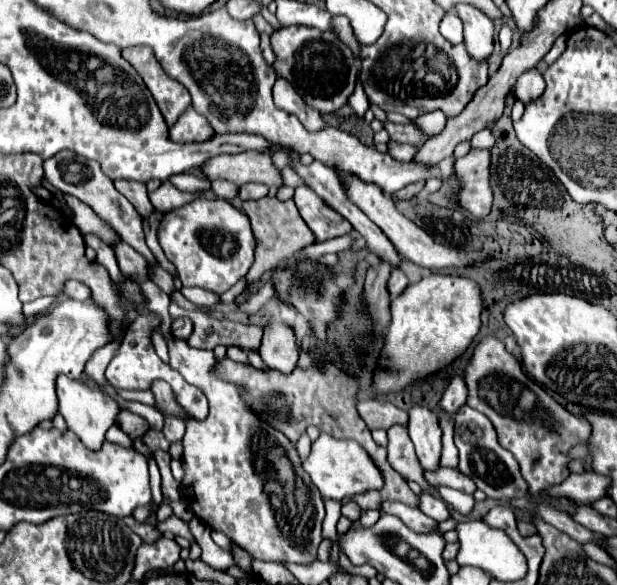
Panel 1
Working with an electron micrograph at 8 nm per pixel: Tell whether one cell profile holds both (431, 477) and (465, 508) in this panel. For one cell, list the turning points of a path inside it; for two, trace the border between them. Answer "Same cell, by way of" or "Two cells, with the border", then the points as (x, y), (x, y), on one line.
Two cells, with the border (435, 491), (439, 487), (447, 486), (449, 489), (459, 490), (460, 492), (465, 492), (466, 494), (472, 495)

